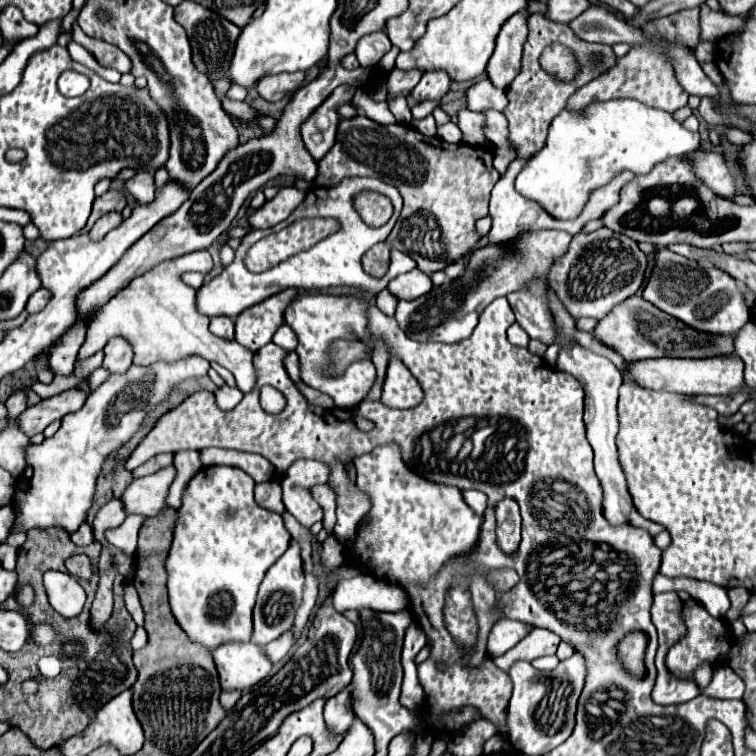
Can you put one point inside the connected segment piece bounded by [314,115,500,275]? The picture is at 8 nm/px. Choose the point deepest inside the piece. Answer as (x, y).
(446, 187)

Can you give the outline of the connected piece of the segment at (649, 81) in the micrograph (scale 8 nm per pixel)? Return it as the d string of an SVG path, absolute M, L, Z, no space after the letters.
M638 45L638 47L632 47L626 57L620 57L616 61L616 67L610 67L608 71L604 71L602 77L596 77L582 89L576 89L566 103L566 109L580 111L580 109L586 109L594 101L624 99L624 97L636 99L648 107L656 107L666 113L674 113L676 109L688 103L688 93L684 93L682 85L678 83L674 67L668 61L666 53L660 51L658 45Z

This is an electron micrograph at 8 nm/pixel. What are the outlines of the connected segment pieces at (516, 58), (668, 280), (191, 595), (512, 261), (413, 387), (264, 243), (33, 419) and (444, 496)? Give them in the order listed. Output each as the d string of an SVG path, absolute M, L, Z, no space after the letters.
M528 7L514 13L500 29L496 39L496 49L488 61L486 75L492 81L494 87L506 89L516 73L520 71L520 57L522 57L522 45L528 37Z
M666 247L656 249L654 269L642 297L668 315L684 321L688 327L712 335L734 335L750 321L750 311L744 305L742 293L738 291L736 281L728 277L728 273L716 269L714 265L700 265L698 261L680 257Z
M220 465L200 469L184 489L174 525L174 541L164 561L168 575L168 603L176 623L188 639L208 651L230 641L250 641L252 607L256 603L258 585L288 545L290 533L284 527L282 515L268 511L254 501L254 479L250 475L242 469Z
M538 231L538 233L524 233L514 239L508 247L488 245L472 253L466 273L452 281L450 285L434 287L432 293L416 299L416 301L398 301L396 307L396 321L400 329L416 339L416 341L438 341L438 343L458 343L472 335L474 327L478 325L478 315L486 305L490 305L496 297L504 297L512 291L518 291L526 285L528 279L540 277L546 281L546 273L552 265L552 259L560 257L572 241L570 233L562 231Z
M397 357L389 361L382 387L382 403L392 409L410 409L422 401L424 393L416 379Z
M298 219L282 231L264 237L256 245L252 245L245 257L245 265L250 271L266 271L288 257L310 249L338 229L340 223L336 219Z
M68 389L50 399L42 399L38 405L28 407L24 413L20 413L18 429L28 437L42 433L52 421L62 419L66 413L80 409L86 397L88 395L82 389Z
M398 445L376 447L372 453L358 457L354 465L356 485L372 499L372 521L356 535L348 551L348 561L354 559L364 565L370 559L378 577L402 587L402 583L426 583L446 559L466 553L476 545L482 517L464 505L460 489L424 481L404 467Z

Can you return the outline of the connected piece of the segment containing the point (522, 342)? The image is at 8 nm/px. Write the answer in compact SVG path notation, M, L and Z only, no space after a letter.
M514 323L514 325L508 329L508 341L510 341L512 345L518 345L518 347L528 347L530 337L520 329L520 325Z

